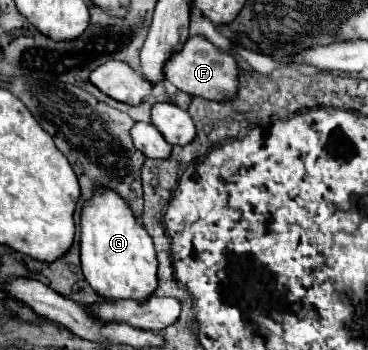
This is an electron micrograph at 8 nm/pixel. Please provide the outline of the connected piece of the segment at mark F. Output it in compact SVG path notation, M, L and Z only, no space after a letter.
M202 36L188 38L182 52L174 54L174 58L166 64L166 80L172 82L178 90L182 90L190 96L218 100L218 102L232 100L238 94L238 86L240 86L238 74L240 74L240 70L238 70L236 60L228 52L218 50L214 44L210 44Z

